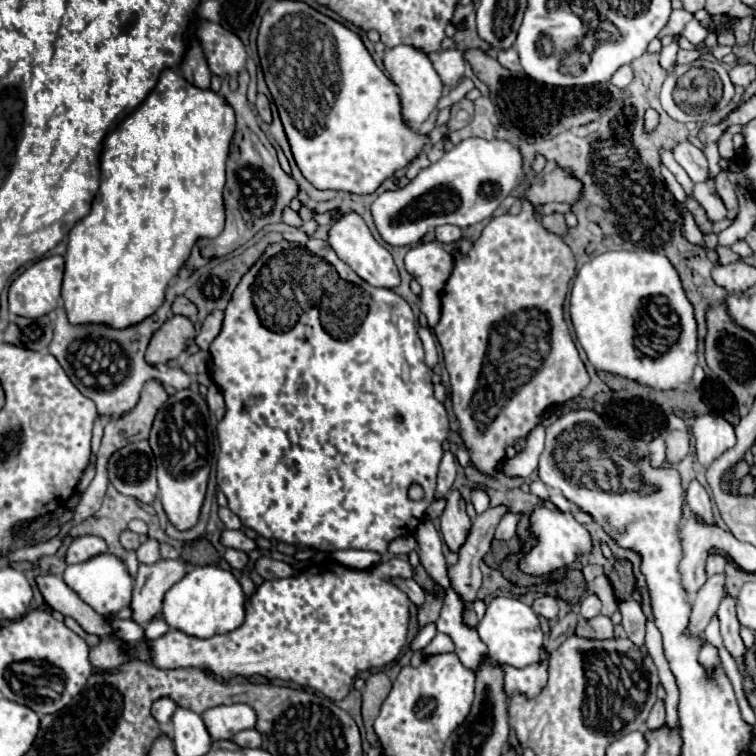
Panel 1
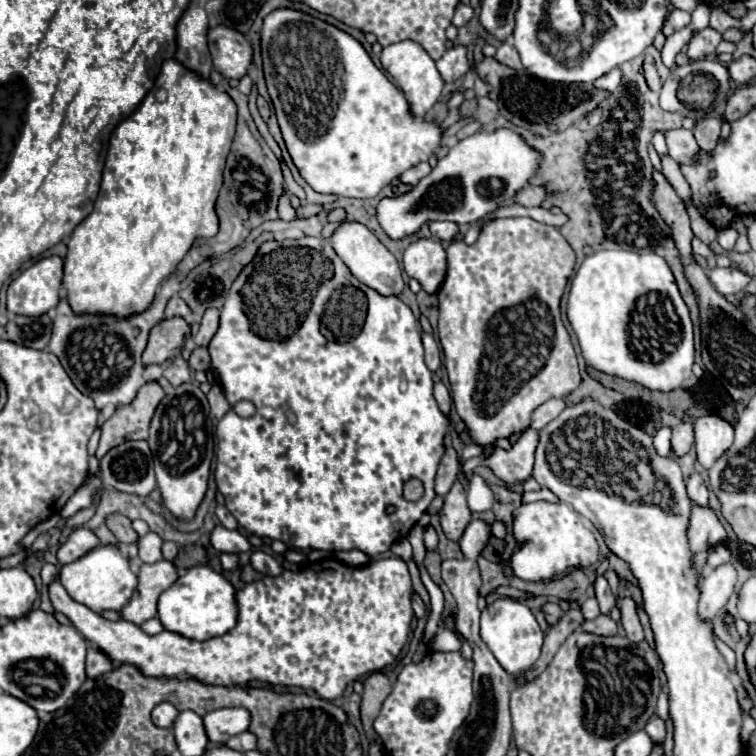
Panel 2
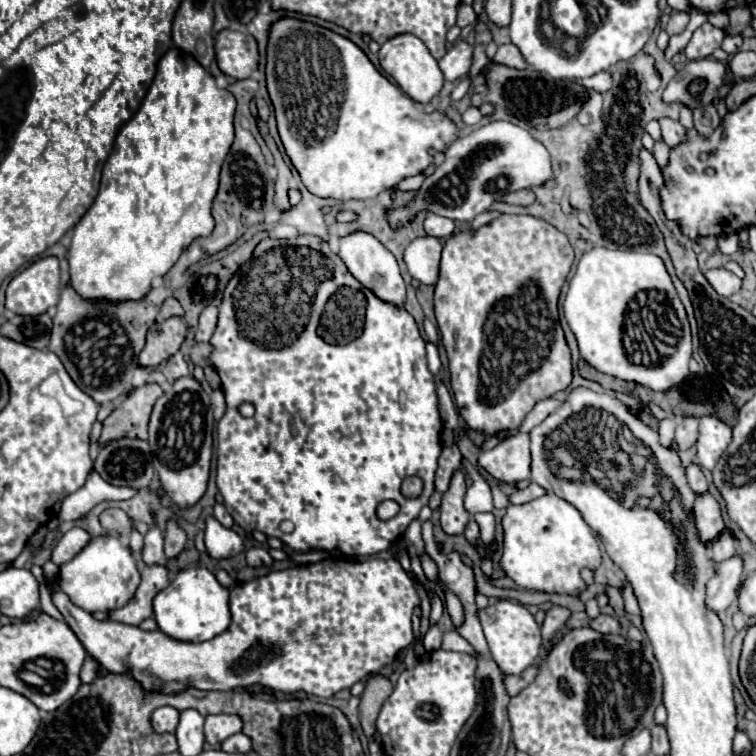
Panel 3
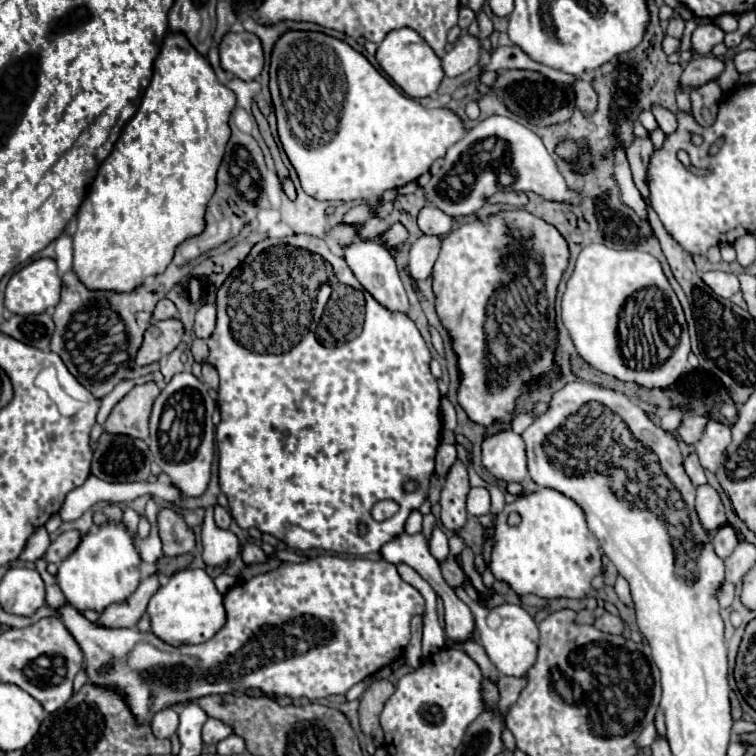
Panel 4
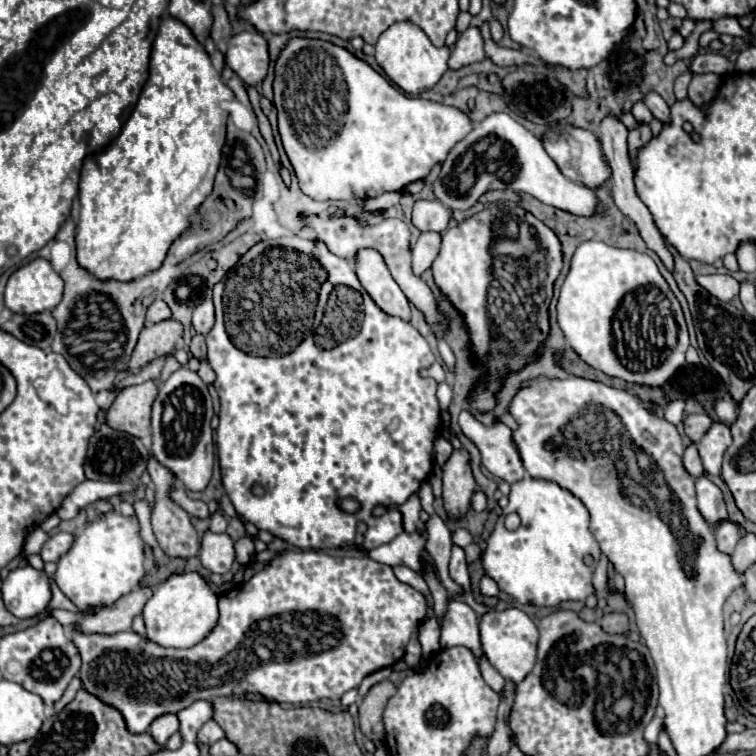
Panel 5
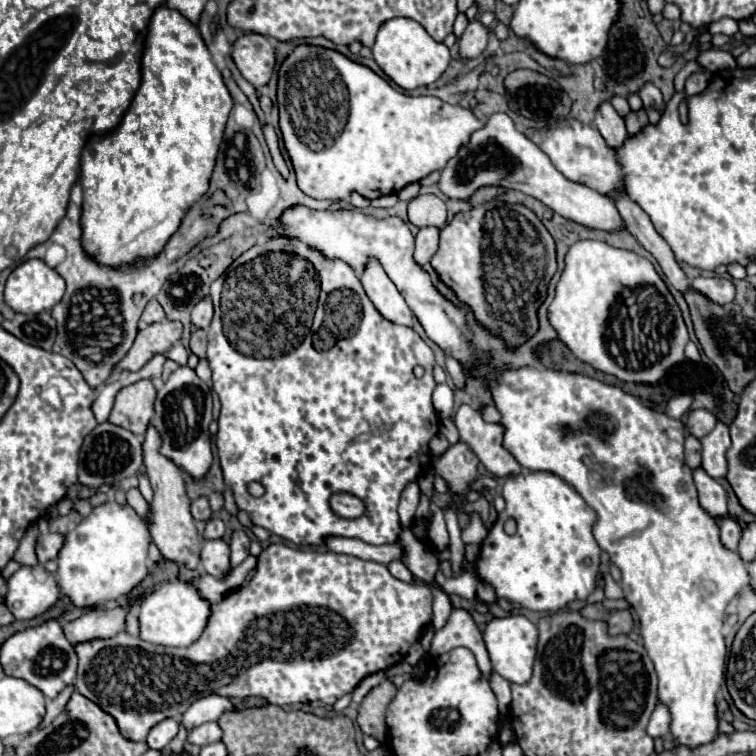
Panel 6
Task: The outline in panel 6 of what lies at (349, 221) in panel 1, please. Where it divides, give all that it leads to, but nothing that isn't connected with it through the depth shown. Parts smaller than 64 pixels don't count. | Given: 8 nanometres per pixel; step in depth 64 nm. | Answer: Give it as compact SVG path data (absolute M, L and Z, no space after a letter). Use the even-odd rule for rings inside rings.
M370 258L366 264L364 274L360 276L360 282L370 298L370 302L376 306L376 310L390 322L402 324L402 326L412 326L414 324L414 314L408 308L406 300L402 294L396 290L392 280L386 276L382 266L378 264L376 258Z

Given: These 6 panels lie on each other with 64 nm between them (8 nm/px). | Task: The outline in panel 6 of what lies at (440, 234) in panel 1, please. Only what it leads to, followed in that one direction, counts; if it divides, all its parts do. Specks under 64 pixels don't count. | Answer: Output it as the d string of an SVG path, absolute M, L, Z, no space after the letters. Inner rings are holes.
M420 194L408 202L408 220L418 228L442 228L446 224L446 206L434 194Z

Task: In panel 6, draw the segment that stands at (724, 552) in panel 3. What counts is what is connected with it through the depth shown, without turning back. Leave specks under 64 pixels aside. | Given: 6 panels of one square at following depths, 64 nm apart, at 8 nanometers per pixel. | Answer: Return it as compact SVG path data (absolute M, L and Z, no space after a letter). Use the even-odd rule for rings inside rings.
M722 516L718 520L718 526L720 526L720 540L726 548L730 550L736 550L738 548L738 540L742 536L742 526L738 520L732 520L730 516Z

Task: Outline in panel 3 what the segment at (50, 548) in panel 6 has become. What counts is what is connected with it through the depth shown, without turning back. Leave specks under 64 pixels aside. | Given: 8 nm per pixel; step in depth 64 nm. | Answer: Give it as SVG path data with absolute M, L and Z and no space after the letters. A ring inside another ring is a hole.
M82 528L68 530L58 540L58 544L52 548L52 562L60 566L60 564L72 560L88 542L90 542L90 534L86 530L82 530Z

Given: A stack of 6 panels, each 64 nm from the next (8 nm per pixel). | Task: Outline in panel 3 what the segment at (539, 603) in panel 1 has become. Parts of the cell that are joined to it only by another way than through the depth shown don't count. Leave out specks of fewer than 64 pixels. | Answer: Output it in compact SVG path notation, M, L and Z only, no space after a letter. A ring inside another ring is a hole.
M552 606L548 612L546 612L546 620L544 620L544 624L542 624L542 636L556 636L562 628L564 628L564 624L566 624L566 620L570 618L570 610L568 608L560 608L560 606Z

